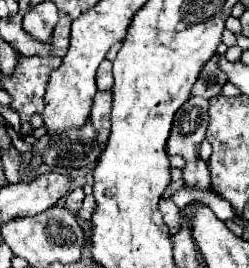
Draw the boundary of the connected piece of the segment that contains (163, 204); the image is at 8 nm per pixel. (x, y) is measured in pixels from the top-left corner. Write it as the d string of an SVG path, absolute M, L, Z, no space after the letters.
M160 200L160 212L164 216L164 222L170 230L170 236L174 236L180 230L180 224L184 222L184 216L180 216L180 208L172 200Z

